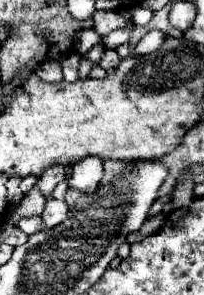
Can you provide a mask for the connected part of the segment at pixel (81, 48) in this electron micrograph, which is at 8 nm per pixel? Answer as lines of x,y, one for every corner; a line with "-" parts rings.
87,29
85,33
81,33
81,37
77,37
77,45
75,45
75,49
81,53
81,55
85,55
93,45
97,45
99,43
99,35
97,35
97,31
95,29

